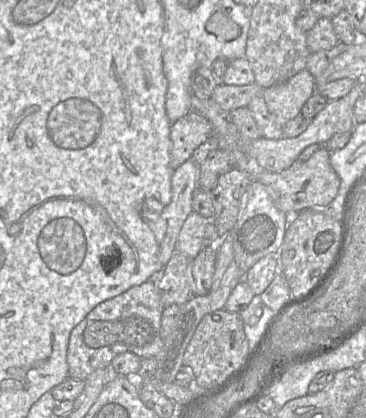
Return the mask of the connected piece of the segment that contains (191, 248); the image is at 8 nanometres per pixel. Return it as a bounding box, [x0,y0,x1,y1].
[176,211,208,260]

